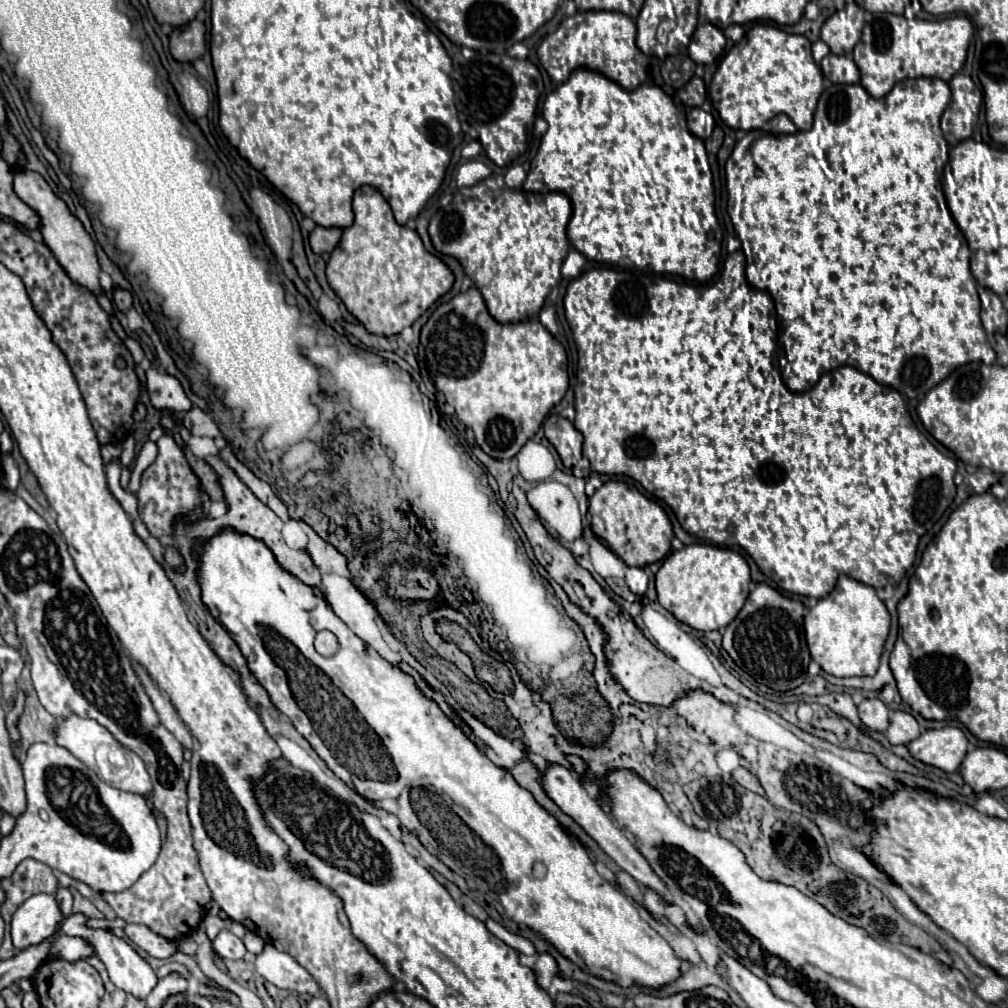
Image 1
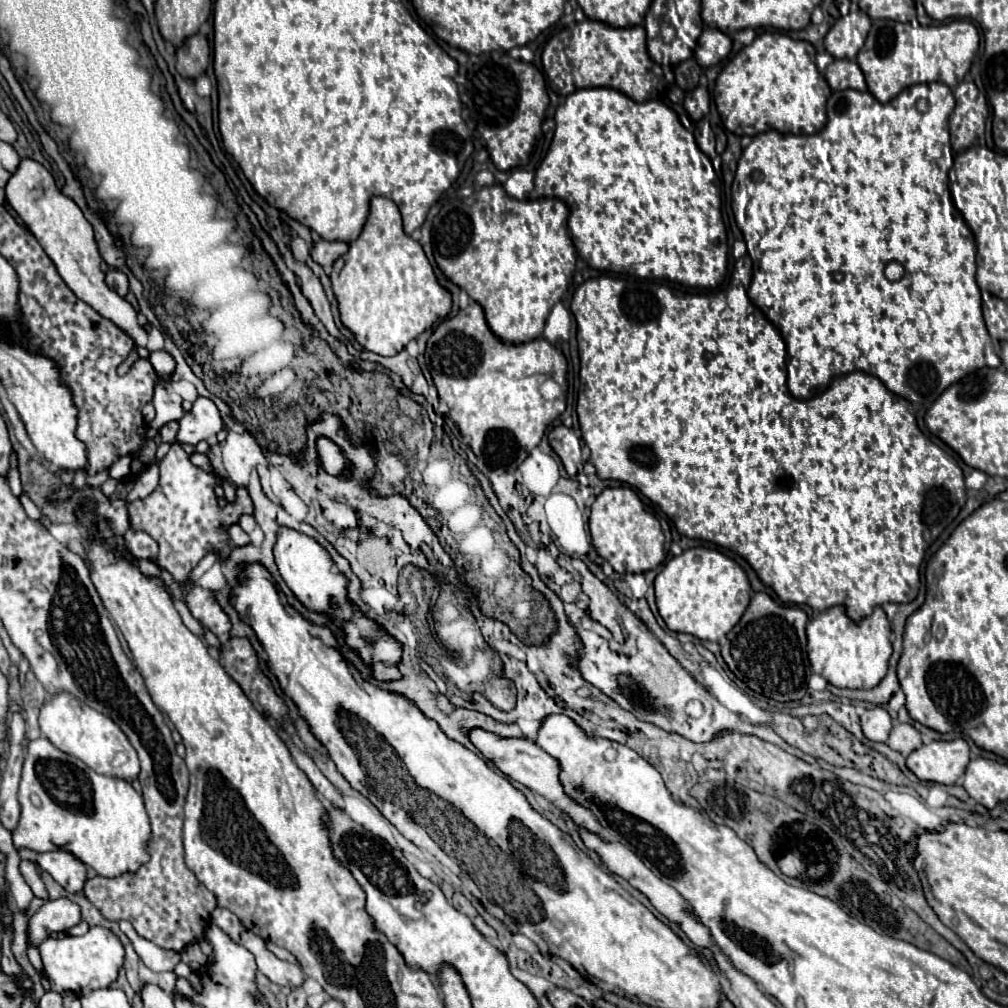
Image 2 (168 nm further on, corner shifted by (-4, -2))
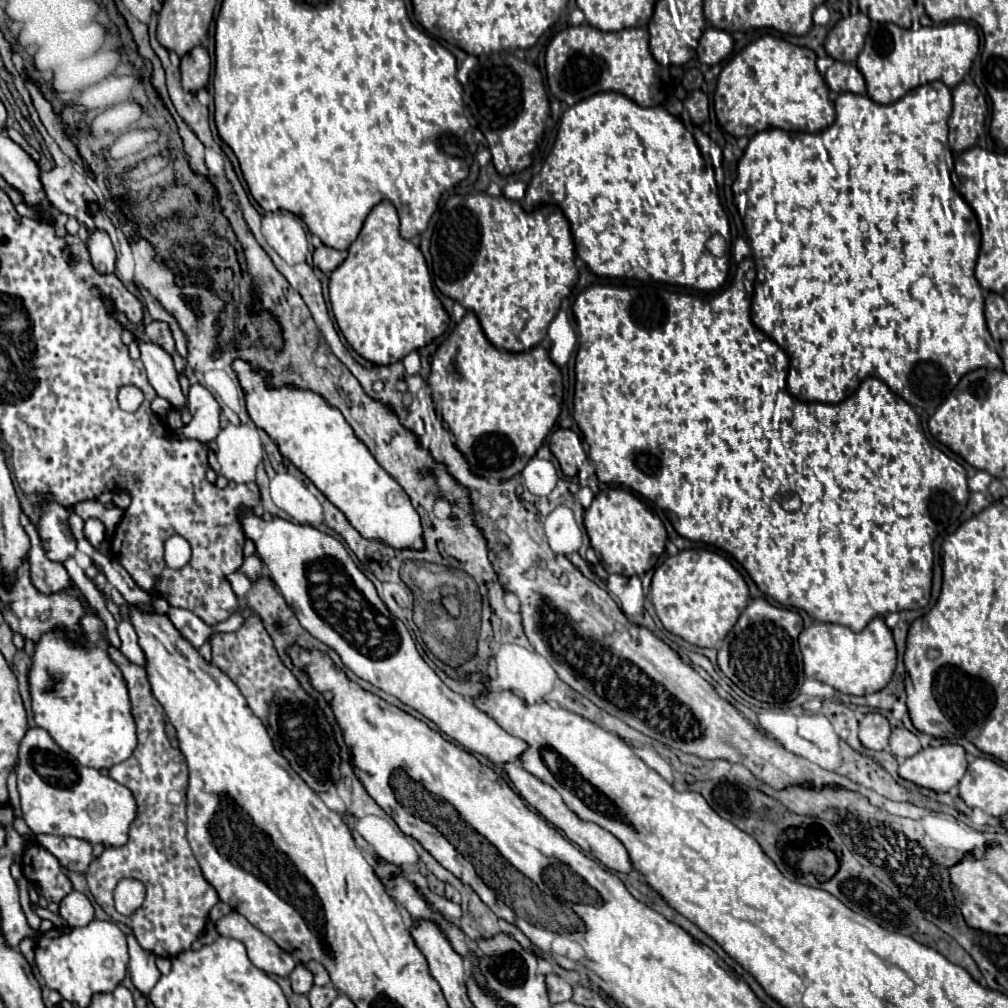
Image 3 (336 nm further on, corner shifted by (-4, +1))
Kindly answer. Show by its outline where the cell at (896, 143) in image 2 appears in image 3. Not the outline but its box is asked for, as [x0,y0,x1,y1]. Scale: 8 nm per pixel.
[732,82,1001,414]

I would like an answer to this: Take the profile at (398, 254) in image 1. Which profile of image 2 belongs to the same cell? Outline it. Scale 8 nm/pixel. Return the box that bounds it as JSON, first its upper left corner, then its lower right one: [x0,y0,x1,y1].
[331,197,451,355]

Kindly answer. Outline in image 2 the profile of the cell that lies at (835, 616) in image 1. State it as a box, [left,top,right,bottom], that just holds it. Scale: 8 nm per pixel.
[807,605,891,689]

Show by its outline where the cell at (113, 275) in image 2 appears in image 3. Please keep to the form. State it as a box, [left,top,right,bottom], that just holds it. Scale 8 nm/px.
[87,228,117,274]

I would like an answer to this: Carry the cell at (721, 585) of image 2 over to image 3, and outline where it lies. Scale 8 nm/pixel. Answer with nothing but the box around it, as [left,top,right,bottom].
[651,550,749,648]

